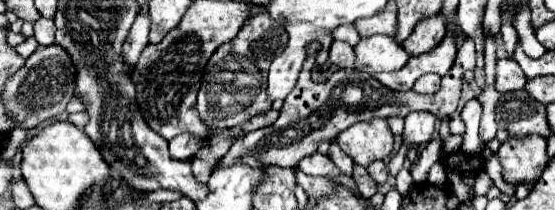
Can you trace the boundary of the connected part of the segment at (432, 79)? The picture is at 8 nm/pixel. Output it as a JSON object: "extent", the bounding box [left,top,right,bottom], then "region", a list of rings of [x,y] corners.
{"extent":[414,74,442,94],"region":[[[426,74],[426,76],[422,76],[414,84],[414,90],[420,92],[420,94],[434,94],[440,88],[440,82],[442,82],[442,76],[438,76],[438,74]]]}

